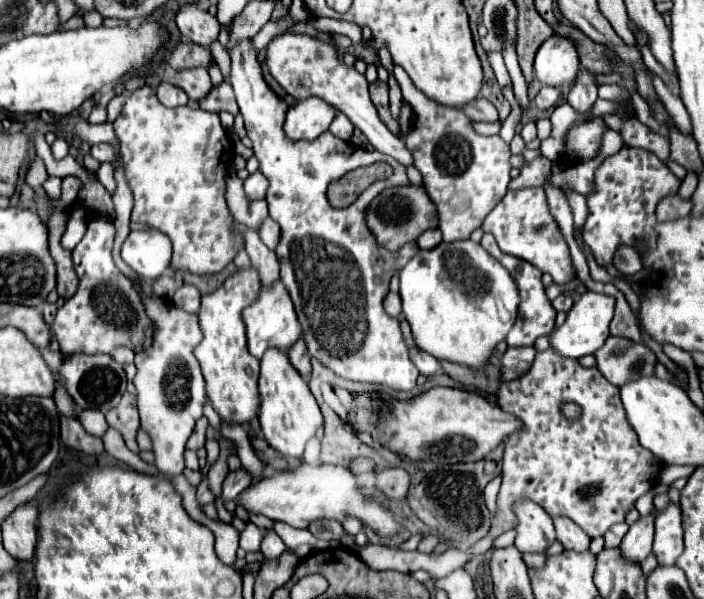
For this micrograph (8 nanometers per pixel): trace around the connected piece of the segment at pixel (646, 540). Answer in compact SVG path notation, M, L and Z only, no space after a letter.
M653 515L643 517L629 527L627 535L619 545L621 557L633 565L641 565L651 553L651 543L653 543Z

